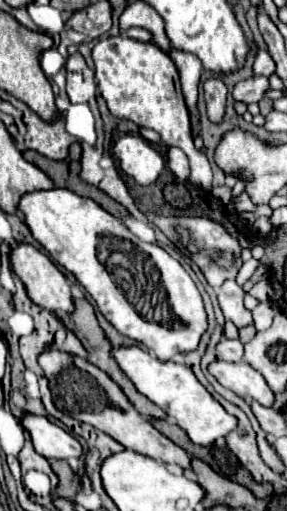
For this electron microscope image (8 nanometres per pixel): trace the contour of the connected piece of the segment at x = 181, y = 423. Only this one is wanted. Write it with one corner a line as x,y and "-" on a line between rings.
136,345
112,347
112,357
126,373
126,377
134,383
134,387
152,403
162,407
166,415
174,419
176,425
190,437
192,443
212,445
216,439
224,437
236,427
236,417
228,415
224,407
200,385
200,381
194,377
190,367
174,361
160,361
158,357

